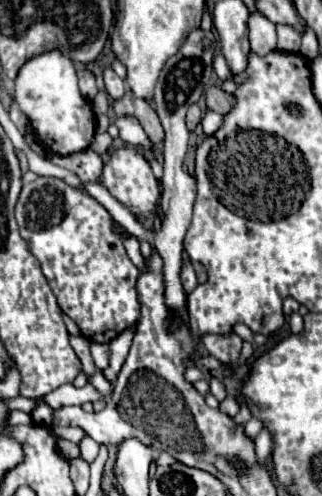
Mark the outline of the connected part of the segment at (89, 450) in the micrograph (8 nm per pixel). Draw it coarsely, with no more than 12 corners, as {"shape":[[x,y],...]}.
{"shape":[[89,436],[81,440],[81,458],[91,462],[97,458],[99,444]]}

